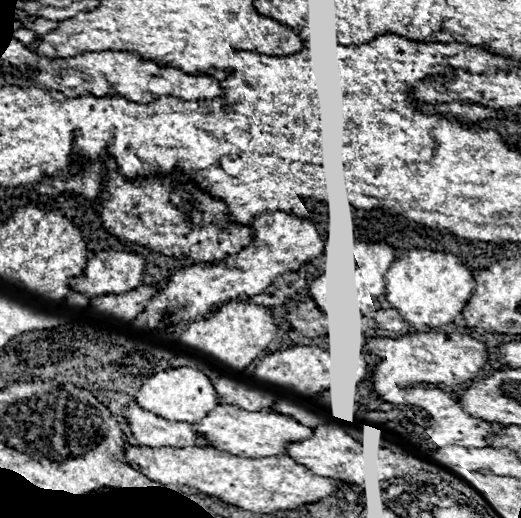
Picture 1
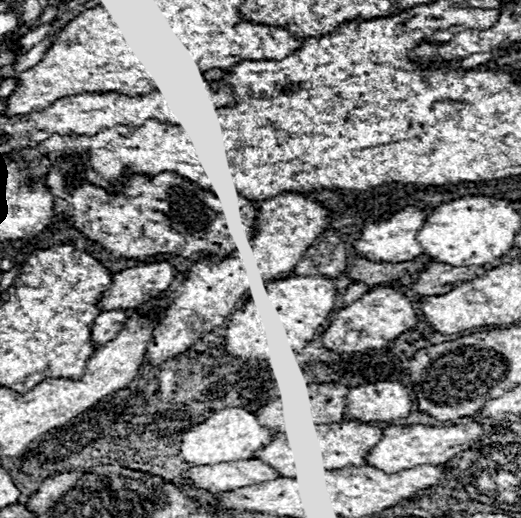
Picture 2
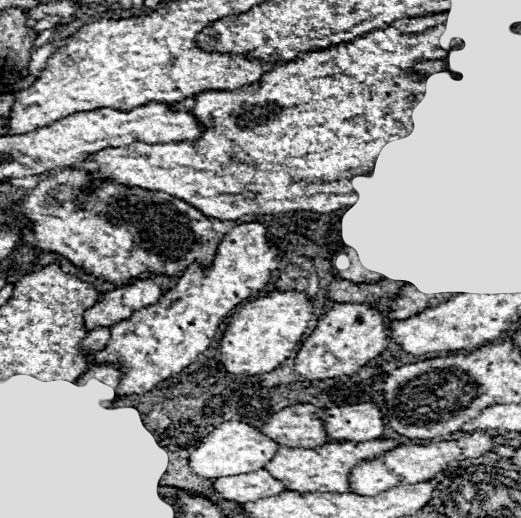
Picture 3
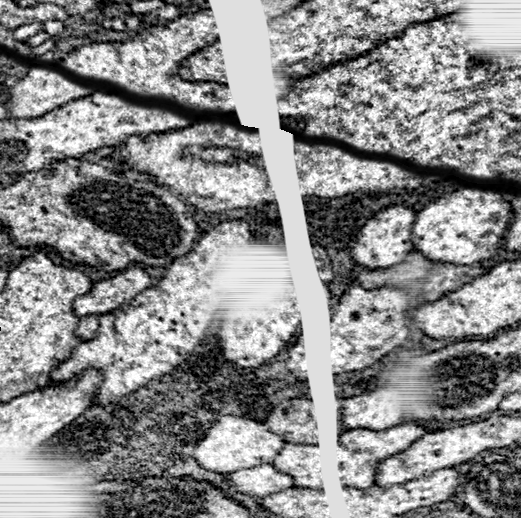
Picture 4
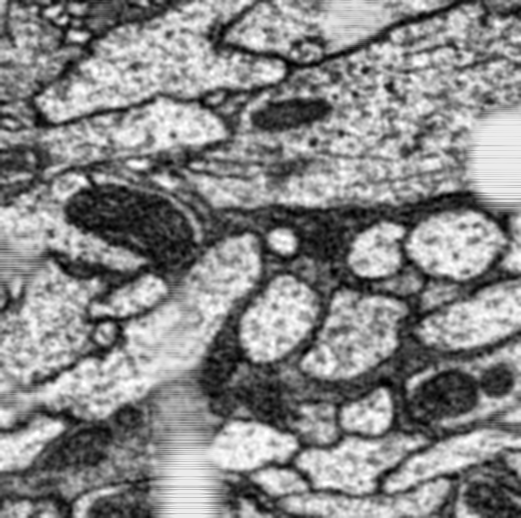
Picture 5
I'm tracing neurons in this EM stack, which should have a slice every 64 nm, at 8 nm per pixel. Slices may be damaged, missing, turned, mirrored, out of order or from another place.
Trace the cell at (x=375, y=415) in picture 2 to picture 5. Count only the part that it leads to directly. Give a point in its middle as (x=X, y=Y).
(x=373, y=416)

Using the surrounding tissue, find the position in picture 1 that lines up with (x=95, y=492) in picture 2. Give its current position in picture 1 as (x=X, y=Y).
(x=59, y=412)

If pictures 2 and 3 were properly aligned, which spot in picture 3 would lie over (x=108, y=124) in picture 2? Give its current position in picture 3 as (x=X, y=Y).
(x=95, y=144)

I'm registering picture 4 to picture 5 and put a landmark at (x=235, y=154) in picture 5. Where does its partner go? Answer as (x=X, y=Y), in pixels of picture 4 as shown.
(x=221, y=140)

